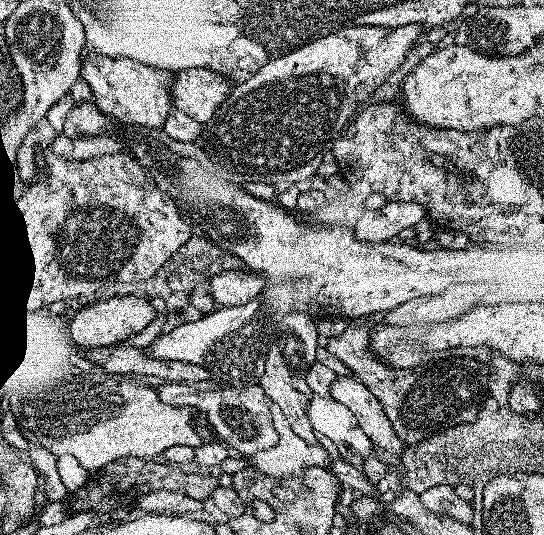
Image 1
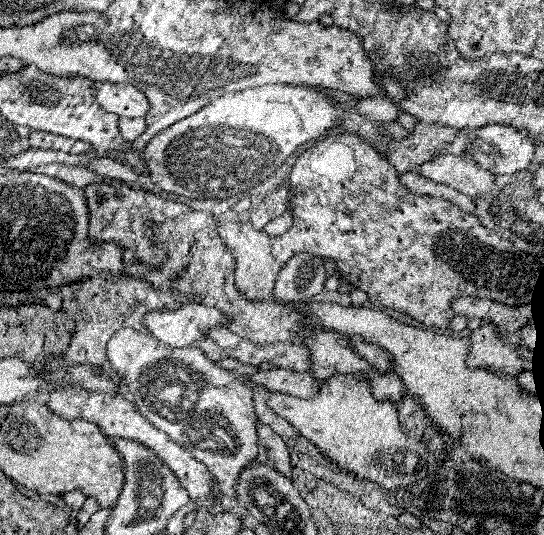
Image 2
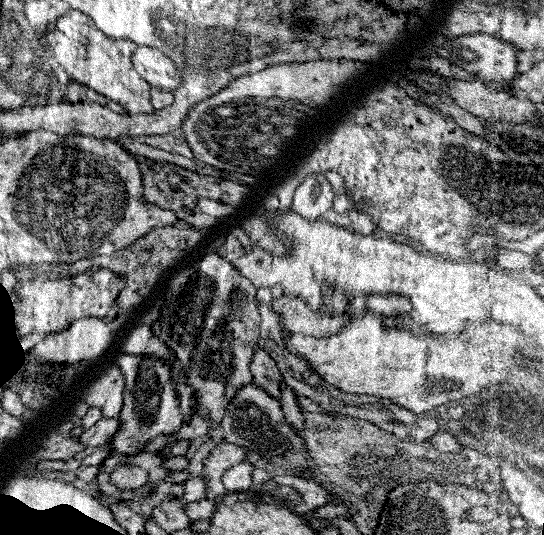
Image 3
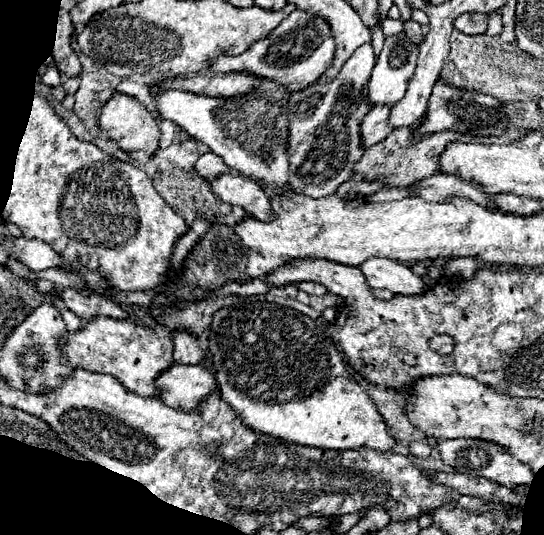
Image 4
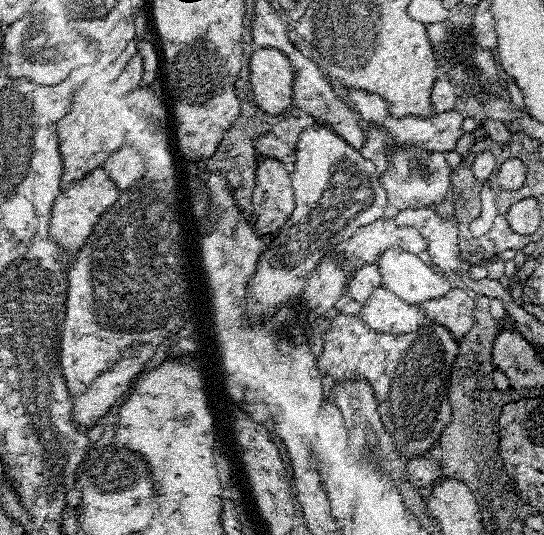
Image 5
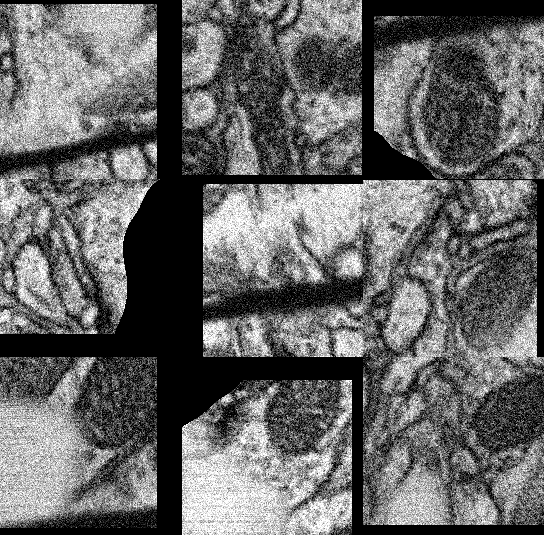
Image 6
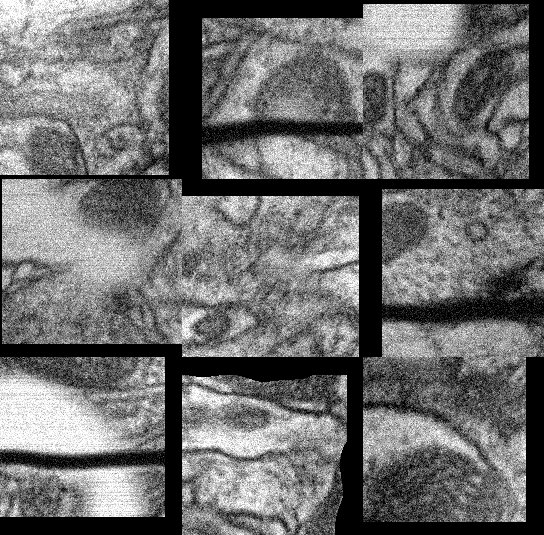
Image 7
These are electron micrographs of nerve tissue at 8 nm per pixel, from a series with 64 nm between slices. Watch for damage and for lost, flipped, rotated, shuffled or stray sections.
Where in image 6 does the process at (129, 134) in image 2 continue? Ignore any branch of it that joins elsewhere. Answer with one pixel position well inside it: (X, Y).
(199, 110)

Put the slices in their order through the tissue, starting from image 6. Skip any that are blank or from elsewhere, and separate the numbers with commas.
6, 5, 1, 4, 7, 3, 2

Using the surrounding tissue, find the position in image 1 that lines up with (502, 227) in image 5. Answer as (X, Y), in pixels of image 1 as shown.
(314, 511)

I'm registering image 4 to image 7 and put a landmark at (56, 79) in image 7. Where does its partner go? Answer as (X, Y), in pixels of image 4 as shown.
(515, 89)

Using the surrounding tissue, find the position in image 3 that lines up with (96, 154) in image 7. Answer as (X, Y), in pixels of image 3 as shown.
(362, 515)

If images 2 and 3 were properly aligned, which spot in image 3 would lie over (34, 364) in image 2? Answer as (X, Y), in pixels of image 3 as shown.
(99, 326)

